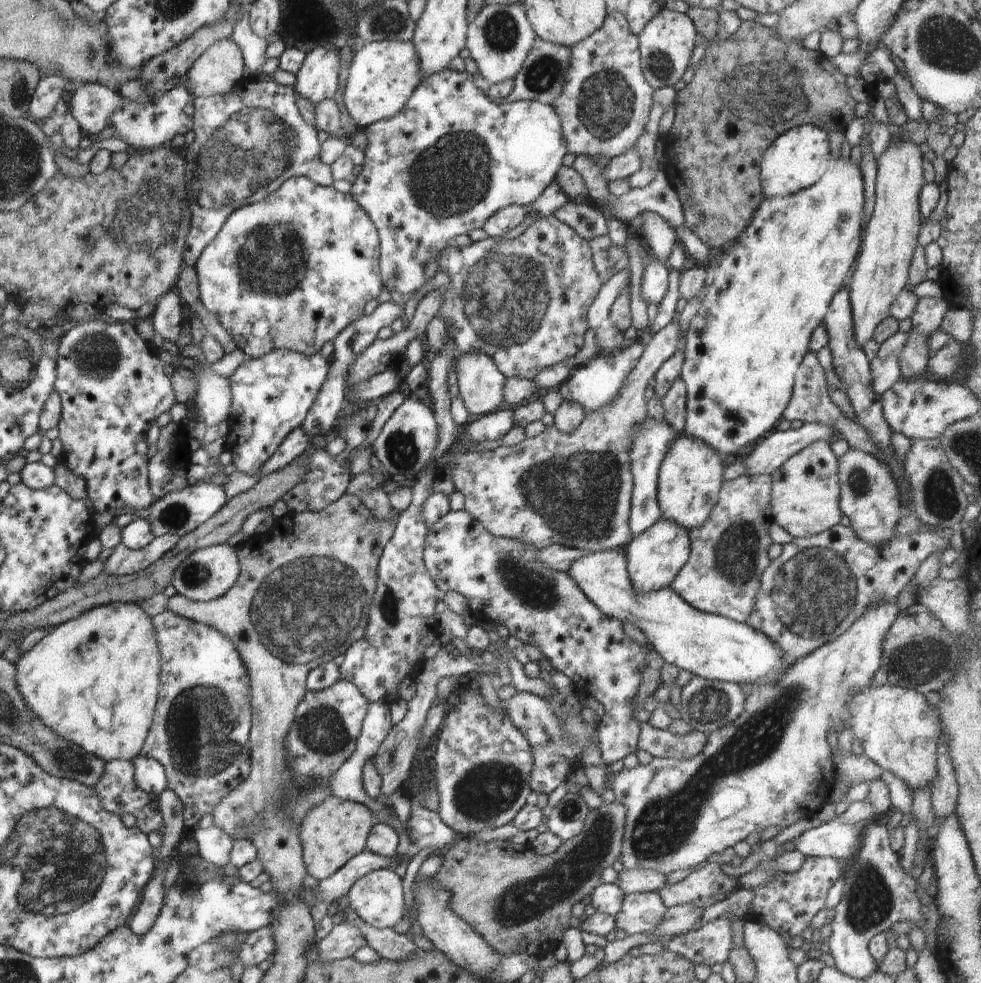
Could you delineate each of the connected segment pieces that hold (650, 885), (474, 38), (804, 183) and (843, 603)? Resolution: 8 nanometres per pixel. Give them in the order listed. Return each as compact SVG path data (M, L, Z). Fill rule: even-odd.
M623 869L618 874L618 880L615 884L626 894L648 893L660 891L665 886L666 875L662 875L651 869Z
M488 4L468 24L465 48L470 52L479 75L490 84L495 84L516 78L536 38L526 10L520 4Z
M802 124L786 130L764 154L760 181L765 197L786 197L810 188L823 178L831 160L829 136L823 129Z
M840 523L816 536L794 538L790 544L782 547L782 554L764 570L760 578L760 590L756 594L756 604L745 624L780 645L784 652L784 664L794 665L822 644L846 632L868 609L880 603L896 603L898 594L913 580L920 563L936 549L944 550L948 546L948 539L923 529L903 537L892 537L884 551L880 545L858 538L851 526L845 527Z

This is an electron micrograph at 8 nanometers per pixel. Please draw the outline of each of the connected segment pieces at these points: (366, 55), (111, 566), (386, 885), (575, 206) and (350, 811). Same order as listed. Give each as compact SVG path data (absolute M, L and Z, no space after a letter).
M412 41L366 42L353 52L348 73L342 98L354 125L359 129L366 128L382 118L396 116L423 80Z
M172 534L156 537L152 543L142 549L130 549L127 545L118 544L110 558L104 564L104 574L114 578L125 577L151 567L178 544L180 537Z
M377 869L357 879L347 894L352 912L375 928L393 929L406 914L401 880L392 869Z
M587 199L570 200L562 208L558 208L552 216L566 225L571 224L572 230L588 242L596 236L609 234L605 215L593 202Z
M330 795L322 804L314 806L302 820L299 830L307 874L318 881L335 874L354 856L366 850L368 836L375 824L376 818L370 808L354 800L340 800Z

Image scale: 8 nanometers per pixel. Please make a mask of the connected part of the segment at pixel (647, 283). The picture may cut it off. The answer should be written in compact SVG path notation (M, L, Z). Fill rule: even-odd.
M652 257L651 262L643 271L642 283L642 299L647 306L651 303L660 304L666 295L669 286L669 270L663 262Z

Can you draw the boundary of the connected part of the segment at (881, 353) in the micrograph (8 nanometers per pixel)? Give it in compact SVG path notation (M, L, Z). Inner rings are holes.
M896 331L880 345L876 356L870 361L871 387L879 397L901 378L898 355L902 352L901 348L906 344L908 335L909 333Z

